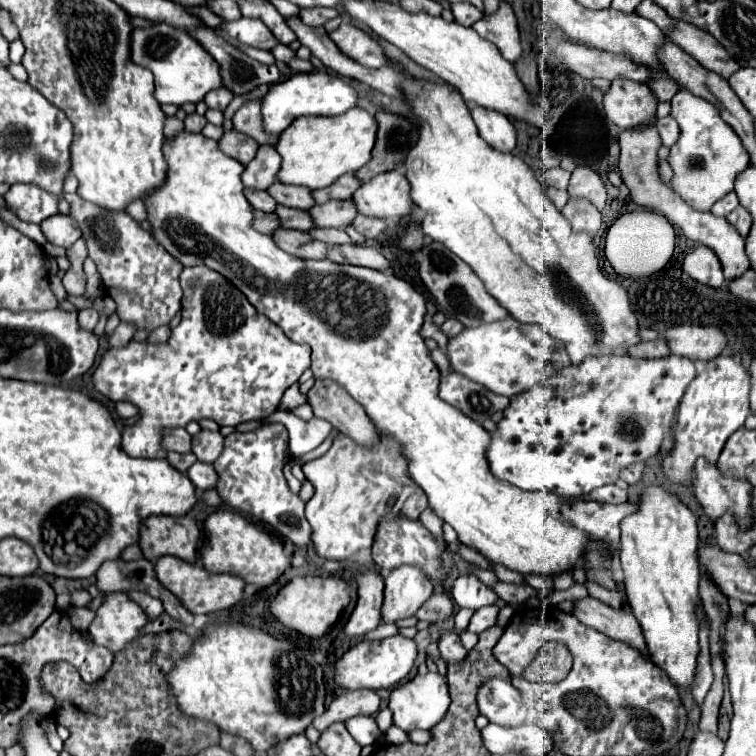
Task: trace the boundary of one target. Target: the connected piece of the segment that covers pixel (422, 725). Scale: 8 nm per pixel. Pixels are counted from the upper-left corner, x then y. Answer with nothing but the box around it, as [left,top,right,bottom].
[389,673,449,731]

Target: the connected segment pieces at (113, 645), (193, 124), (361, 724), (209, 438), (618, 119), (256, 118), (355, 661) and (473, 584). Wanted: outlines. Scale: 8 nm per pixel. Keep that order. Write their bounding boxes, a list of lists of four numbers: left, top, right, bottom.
[[89,593,149,655],[185,113,207,133],[345,715,381,745],[193,431,223,463],[603,79,657,129],[233,99,279,145],[335,635,417,689],[451,575,497,611]]

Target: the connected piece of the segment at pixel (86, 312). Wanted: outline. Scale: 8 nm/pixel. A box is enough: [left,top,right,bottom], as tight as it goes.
[79,309,99,331]

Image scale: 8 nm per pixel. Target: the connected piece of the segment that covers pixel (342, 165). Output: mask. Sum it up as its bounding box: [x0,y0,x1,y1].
[275,107,377,191]

